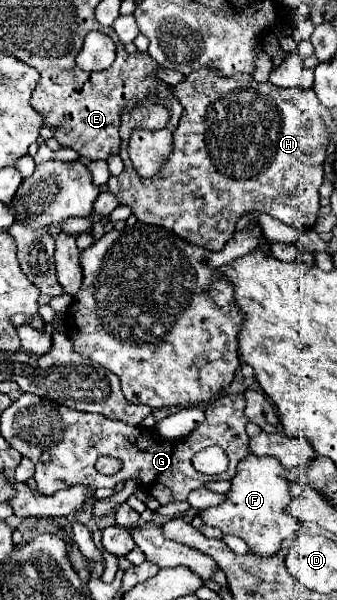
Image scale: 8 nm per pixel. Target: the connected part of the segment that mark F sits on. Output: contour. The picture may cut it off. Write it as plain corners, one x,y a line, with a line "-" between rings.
247,455
237,465
237,475
233,477
233,487
227,493
229,499
217,507
203,509
201,519
221,529
223,533
241,537
253,553
259,555
275,555
281,547
283,539
289,539
297,531
297,519
289,517
283,507
291,501
289,481
285,477
285,469
275,457
257,457

